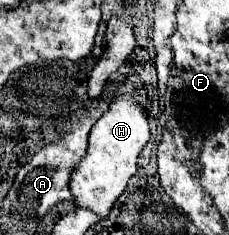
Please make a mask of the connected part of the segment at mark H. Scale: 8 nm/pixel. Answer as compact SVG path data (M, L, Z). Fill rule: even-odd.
M118 92L108 112L92 126L86 156L76 164L70 180L70 190L78 206L90 208L98 216L106 216L116 198L126 190L128 180L138 170L138 156L150 138L150 126L144 106L138 104L134 92Z

